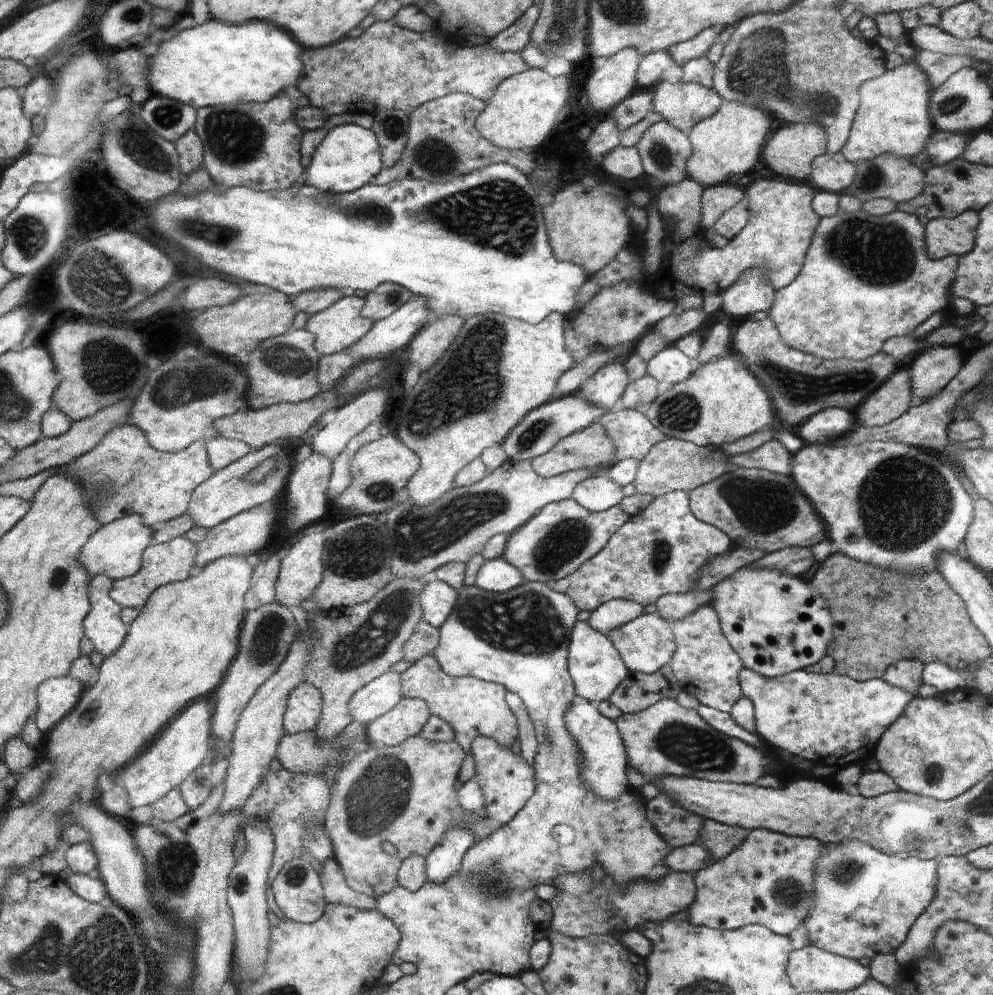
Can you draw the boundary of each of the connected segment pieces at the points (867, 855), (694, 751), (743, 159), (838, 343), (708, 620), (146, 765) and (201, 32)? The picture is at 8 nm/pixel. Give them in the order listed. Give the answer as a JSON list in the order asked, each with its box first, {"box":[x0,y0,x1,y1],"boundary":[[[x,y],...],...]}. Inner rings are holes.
[{"box":[803,840,938,961],"boundary":[[[856,840],[829,845],[832,850],[817,864],[817,899],[803,924],[808,942],[857,961],[894,954],[937,895],[938,861],[890,856]]]},{"box":[617,698,800,784],"boundary":[[[671,698],[657,700],[656,704],[652,704],[642,712],[622,713],[617,718],[617,723],[622,736],[625,737],[624,746],[630,766],[636,768],[649,782],[655,784],[660,782],[664,776],[688,776],[720,783],[755,784],[761,776],[771,772],[766,768],[770,764],[777,767],[786,765],[797,770],[800,768],[793,764],[790,758],[781,760],[767,746],[763,751],[761,748],[754,748],[752,744],[750,746],[744,744],[744,740],[738,740],[738,738],[729,737],[722,732],[713,730],[707,722],[700,718],[699,714],[696,714],[694,709],[684,708]]]},{"box":[686,101,770,188],"boundary":[[[724,101],[714,116],[697,122],[688,132],[693,149],[686,161],[688,178],[705,188],[726,183],[730,176],[746,174],[758,162],[770,128],[770,120],[764,114],[766,111],[740,102]]]},{"box":[767,208,956,360],"boundary":[[[897,208],[884,216],[872,216],[862,210],[858,210],[854,214],[839,210],[832,217],[821,218],[820,226],[817,228],[813,238],[813,244],[805,256],[805,264],[802,267],[801,274],[788,287],[775,291],[774,302],[772,302],[772,306],[767,312],[767,318],[772,318],[776,322],[778,332],[790,348],[821,357],[822,360],[838,360],[841,358],[850,360],[868,359],[872,354],[880,352],[884,340],[892,338],[892,336],[908,336],[908,334],[912,334],[916,330],[916,326],[920,326],[924,320],[928,320],[928,316],[932,316],[932,314],[936,314],[936,312],[940,312],[944,308],[944,304],[946,304],[944,296],[948,300],[948,288],[952,284],[950,278],[956,272],[956,270],[950,270],[950,264],[954,264],[954,262],[956,260],[950,258],[950,255],[946,255],[944,259],[934,259],[926,256],[924,226],[918,222],[916,215],[899,211]]]},{"box":[668,604,744,713],"boundary":[[[710,604],[702,605],[690,616],[676,621],[672,626],[677,650],[668,665],[676,680],[681,683],[681,690],[696,696],[700,704],[725,713],[732,711],[738,698],[743,695],[740,694],[738,672],[744,670],[744,664],[722,632],[717,609]]]},{"box":[116,700,217,806],"boundary":[[[198,700],[190,712],[184,712],[166,732],[150,746],[148,752],[142,754],[134,764],[130,764],[116,782],[128,788],[132,806],[151,806],[164,796],[170,794],[174,788],[184,784],[202,765],[212,758],[213,720],[217,715],[216,702],[212,700]]]},{"box":[150,19,304,109],"boundary":[[[210,19],[169,38],[154,54],[150,84],[156,94],[201,109],[234,103],[268,102],[301,82],[304,66],[298,42],[268,22],[236,26]]]}]

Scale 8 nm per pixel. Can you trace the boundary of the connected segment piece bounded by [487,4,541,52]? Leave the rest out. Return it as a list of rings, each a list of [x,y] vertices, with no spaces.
[[[533,4],[514,24],[510,24],[500,35],[493,36],[487,46],[506,52],[520,52],[530,43],[530,30],[538,20],[541,6]]]

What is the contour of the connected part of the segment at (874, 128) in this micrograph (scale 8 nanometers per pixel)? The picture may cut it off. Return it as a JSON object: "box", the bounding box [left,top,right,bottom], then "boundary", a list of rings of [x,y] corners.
{"box":[841,62,936,164],"boundary":[[[905,62],[860,86],[860,110],[849,132],[849,140],[841,150],[849,163],[857,164],[884,154],[906,159],[925,150],[936,126],[931,116],[933,90],[924,71],[915,63]]]}

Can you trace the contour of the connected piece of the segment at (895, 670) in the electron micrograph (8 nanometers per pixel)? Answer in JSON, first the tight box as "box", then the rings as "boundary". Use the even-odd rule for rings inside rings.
{"box":[881,659,925,695],"boundary":[[[902,659],[893,663],[881,679],[894,688],[916,695],[925,682],[925,665],[919,660]]]}

